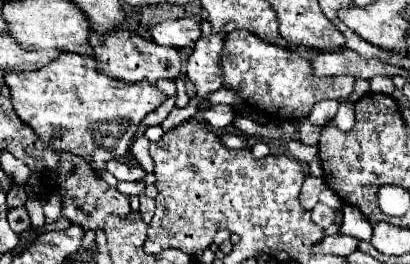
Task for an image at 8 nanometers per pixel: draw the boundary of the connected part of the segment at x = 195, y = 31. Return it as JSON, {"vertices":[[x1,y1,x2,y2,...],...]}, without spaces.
{"vertices":[[178,18,178,20,164,20,152,28,152,40,160,46,172,48,186,48,200,38,200,24,192,18]]}

